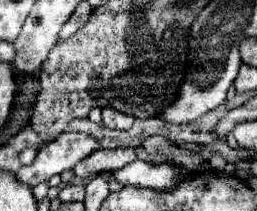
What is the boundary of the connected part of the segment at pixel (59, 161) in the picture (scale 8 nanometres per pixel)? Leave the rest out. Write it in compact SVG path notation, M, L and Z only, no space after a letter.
M61 133L55 141L43 145L35 161L17 171L17 179L35 187L41 181L49 181L53 175L73 169L79 161L97 151L99 139L85 133Z

